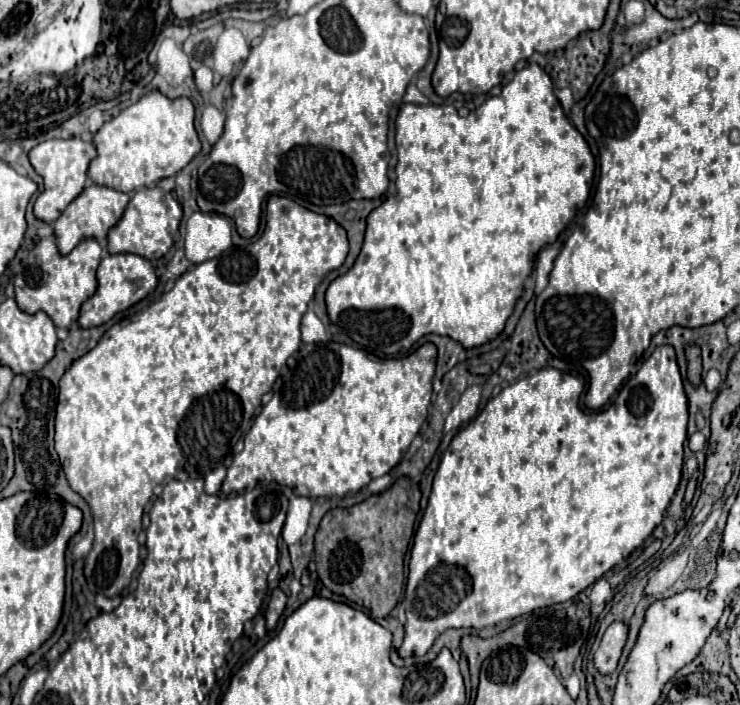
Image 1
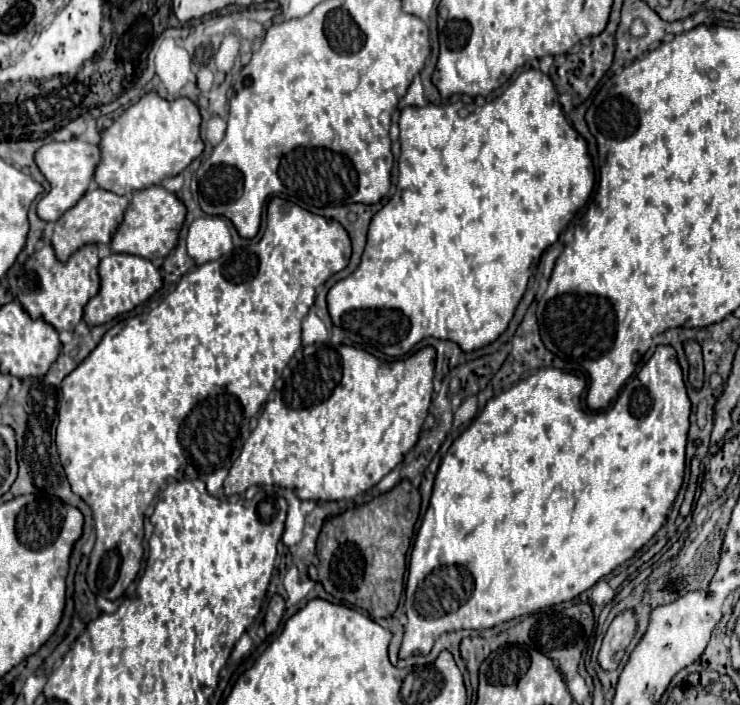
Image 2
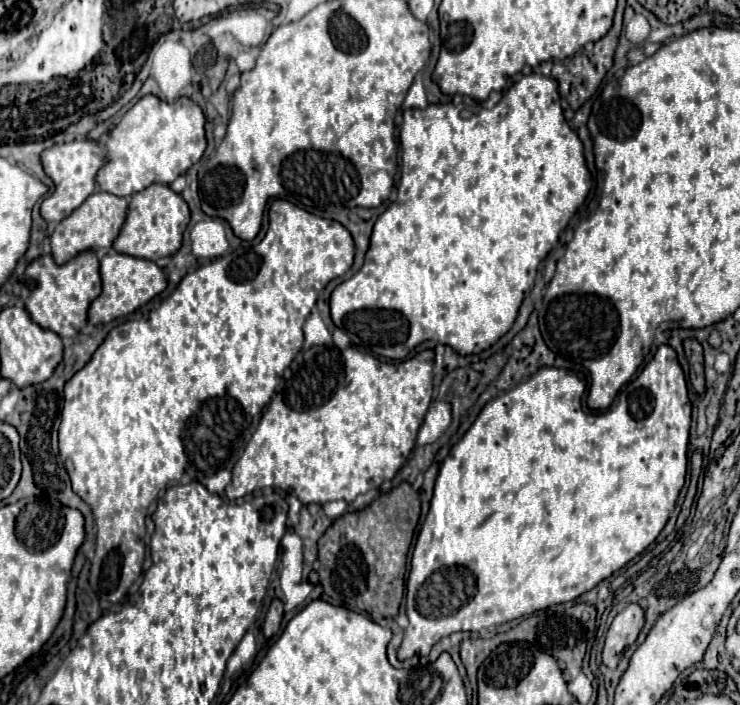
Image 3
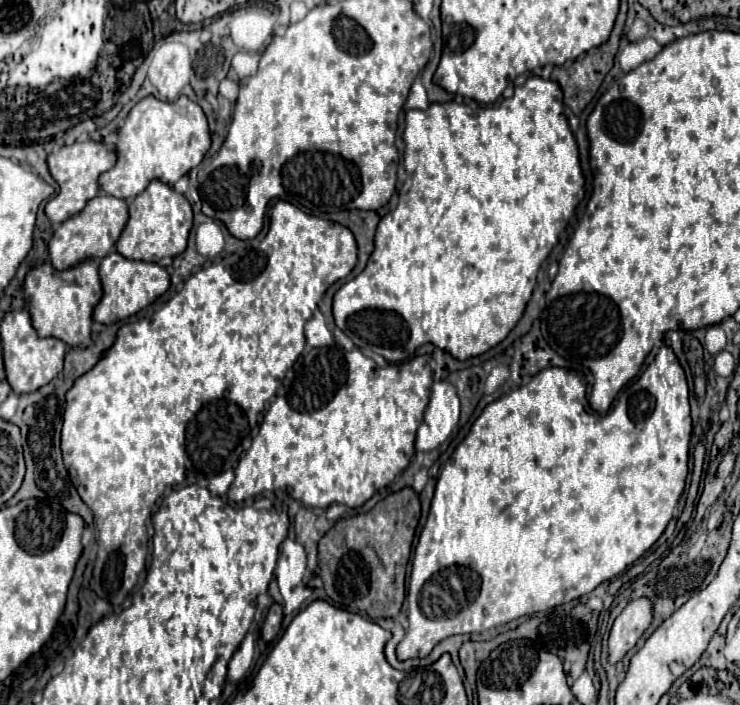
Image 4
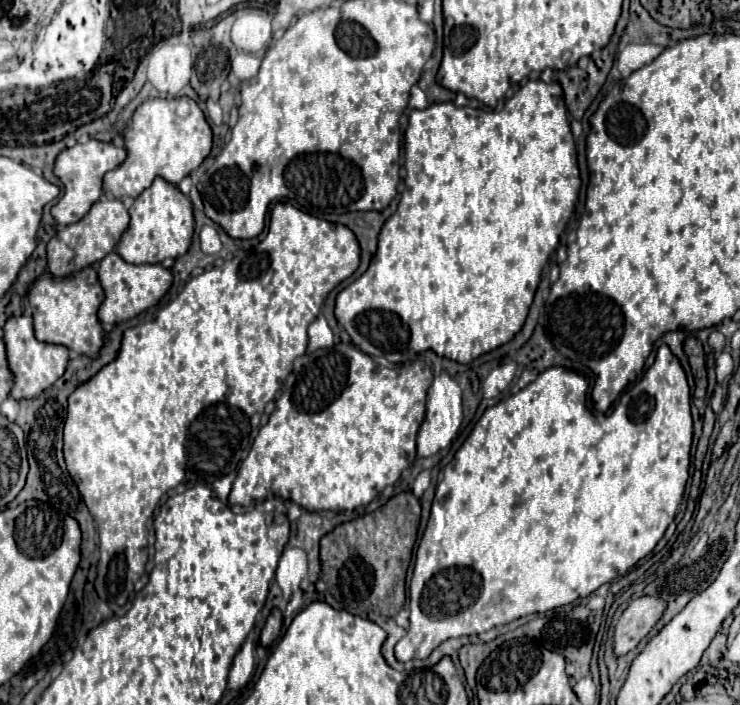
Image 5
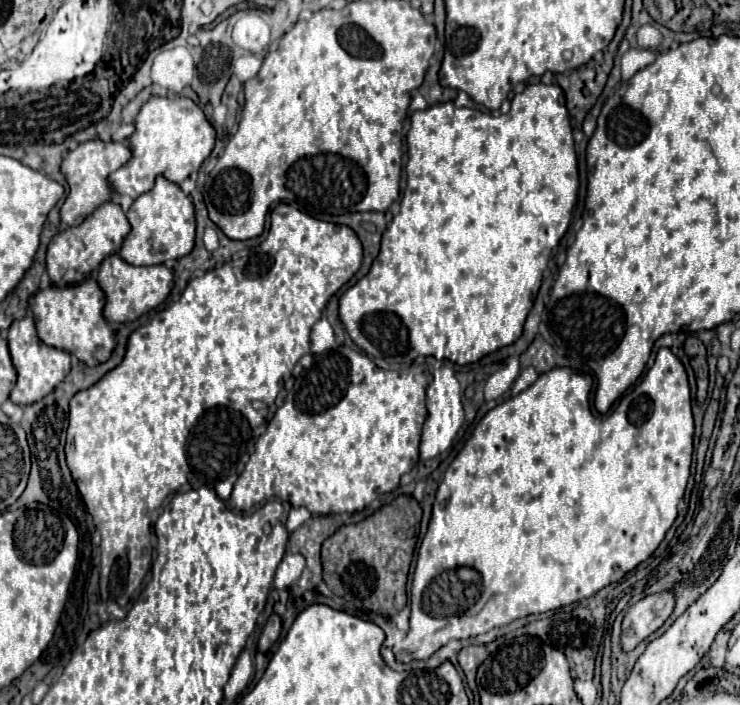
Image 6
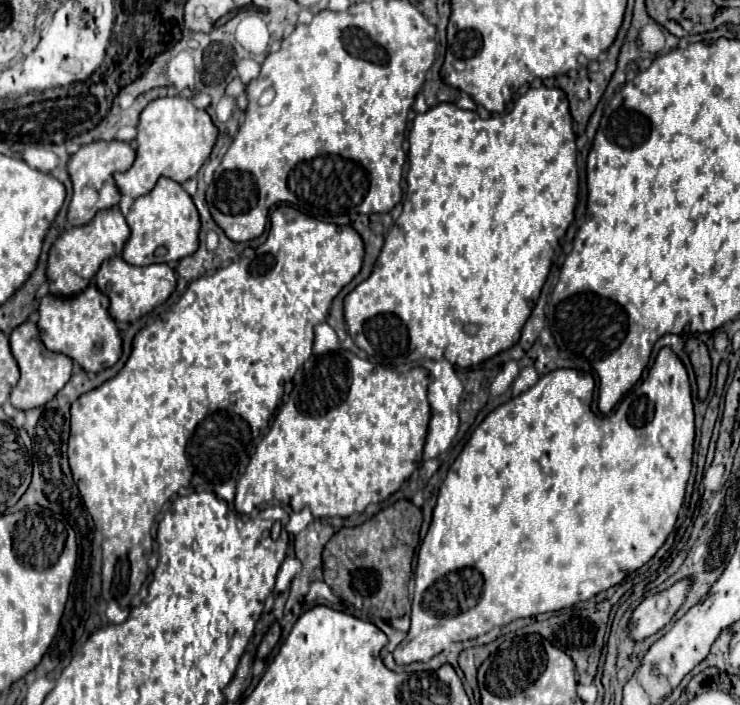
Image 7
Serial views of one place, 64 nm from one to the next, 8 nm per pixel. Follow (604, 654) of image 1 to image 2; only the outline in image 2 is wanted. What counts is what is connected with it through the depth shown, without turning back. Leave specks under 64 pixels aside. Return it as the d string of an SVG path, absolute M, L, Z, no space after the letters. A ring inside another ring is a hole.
M624 610L622 614L618 614L612 620L612 624L604 636L600 654L598 654L598 662L604 670L616 670L618 668L618 664L624 656L624 650L630 644L634 632L636 632L634 610Z

